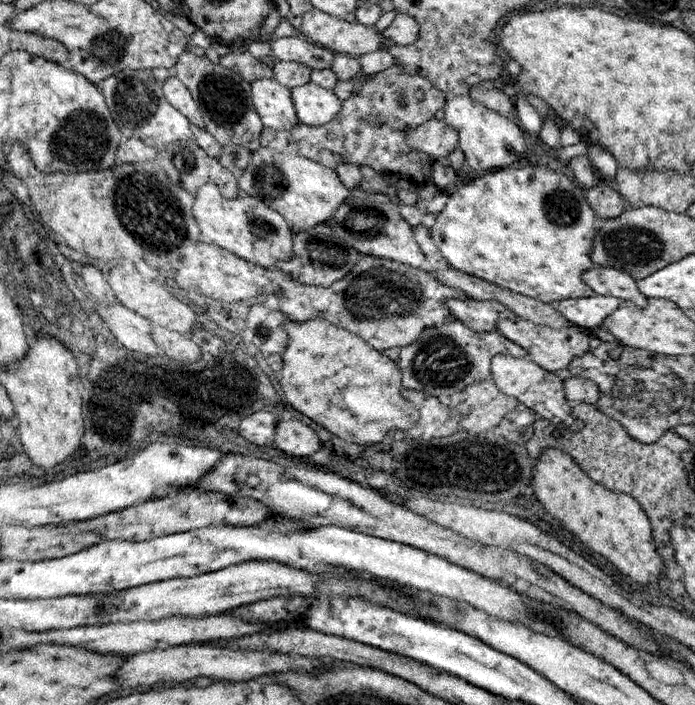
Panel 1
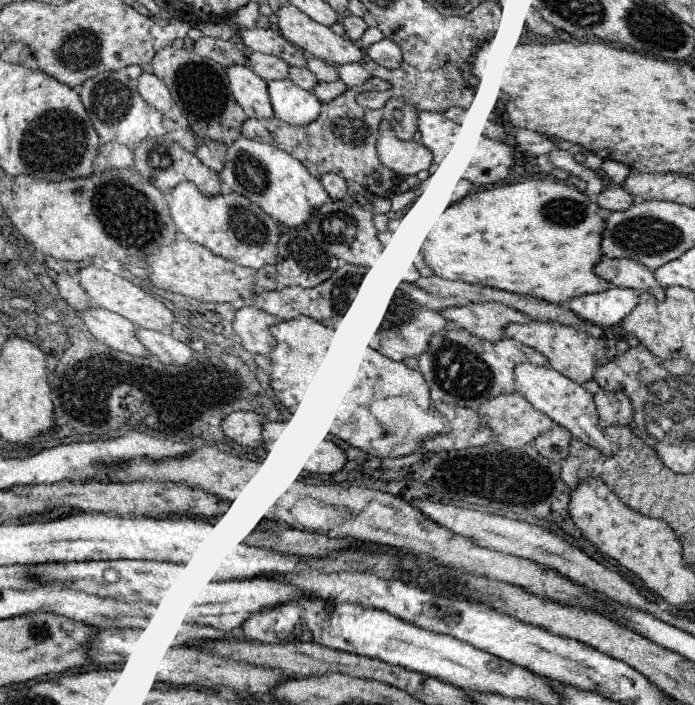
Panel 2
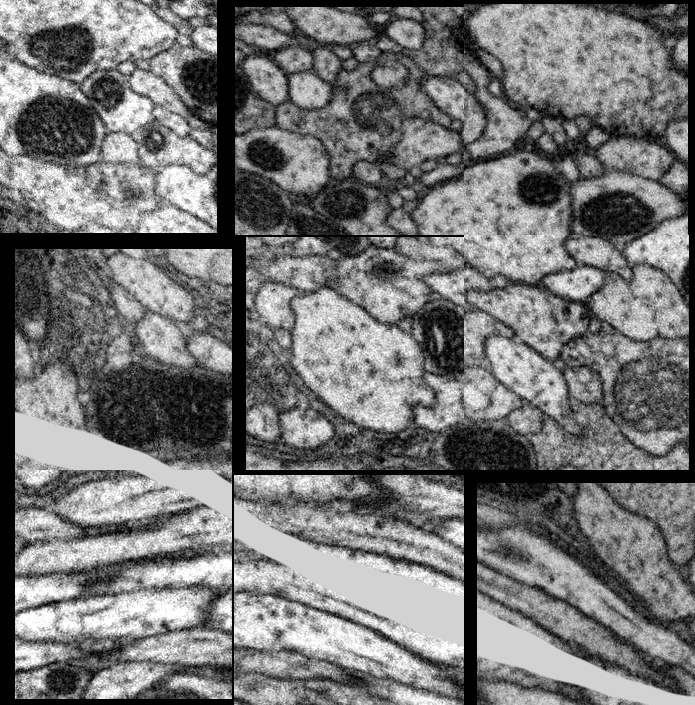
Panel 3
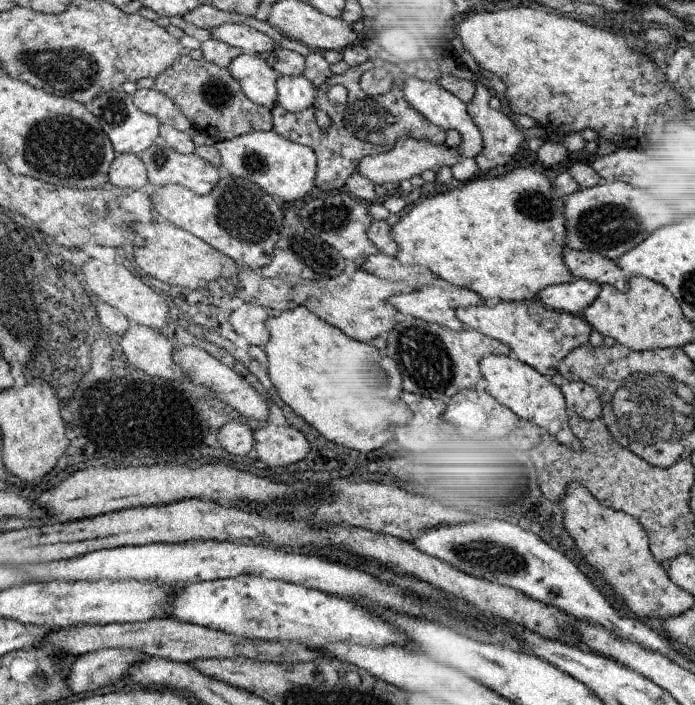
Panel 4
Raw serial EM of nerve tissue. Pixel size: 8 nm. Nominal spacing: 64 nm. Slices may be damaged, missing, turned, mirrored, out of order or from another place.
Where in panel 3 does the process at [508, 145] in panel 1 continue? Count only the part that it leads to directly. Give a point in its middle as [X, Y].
[459, 102]

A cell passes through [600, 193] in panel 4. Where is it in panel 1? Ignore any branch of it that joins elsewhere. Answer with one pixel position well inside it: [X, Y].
[640, 243]

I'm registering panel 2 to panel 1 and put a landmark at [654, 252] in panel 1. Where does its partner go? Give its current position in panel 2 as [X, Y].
[673, 240]

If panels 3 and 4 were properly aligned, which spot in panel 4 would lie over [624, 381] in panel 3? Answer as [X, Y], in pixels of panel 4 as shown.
[626, 393]

